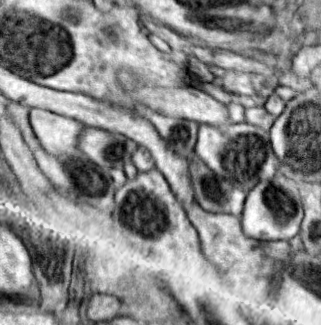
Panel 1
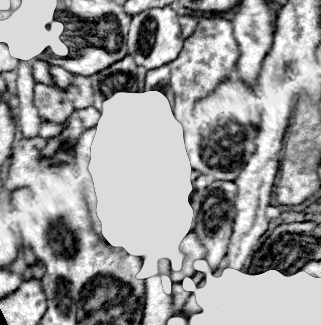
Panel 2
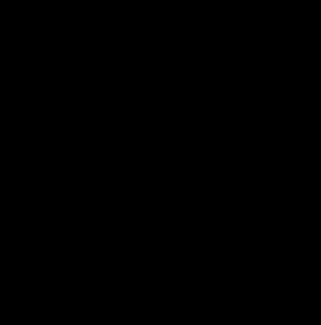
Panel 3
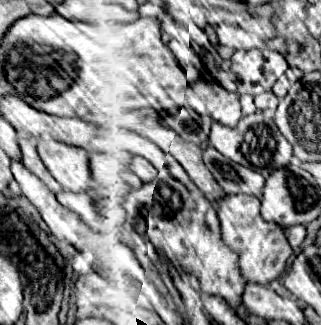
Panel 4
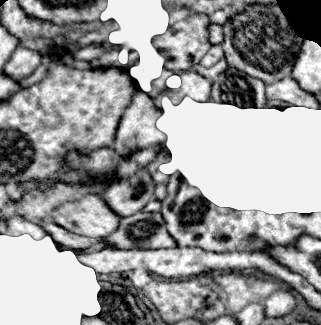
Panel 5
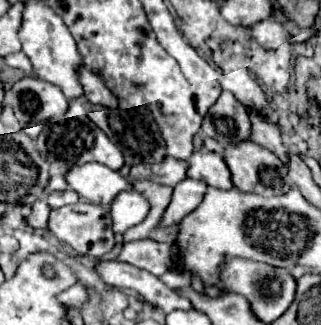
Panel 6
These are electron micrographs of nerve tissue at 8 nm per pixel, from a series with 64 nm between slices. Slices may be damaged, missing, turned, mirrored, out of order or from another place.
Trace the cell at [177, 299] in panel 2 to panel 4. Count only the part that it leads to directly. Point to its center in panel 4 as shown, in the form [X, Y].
[29, 149]

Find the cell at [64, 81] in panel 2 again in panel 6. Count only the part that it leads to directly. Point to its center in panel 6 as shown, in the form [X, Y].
[39, 211]

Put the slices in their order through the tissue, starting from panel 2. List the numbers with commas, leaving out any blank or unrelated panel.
2, 1, 4, 5, 6

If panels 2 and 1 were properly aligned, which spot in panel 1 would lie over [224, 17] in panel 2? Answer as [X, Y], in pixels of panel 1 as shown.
[264, 289]

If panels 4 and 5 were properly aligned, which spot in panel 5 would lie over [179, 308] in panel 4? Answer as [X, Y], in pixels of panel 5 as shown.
[269, 271]

